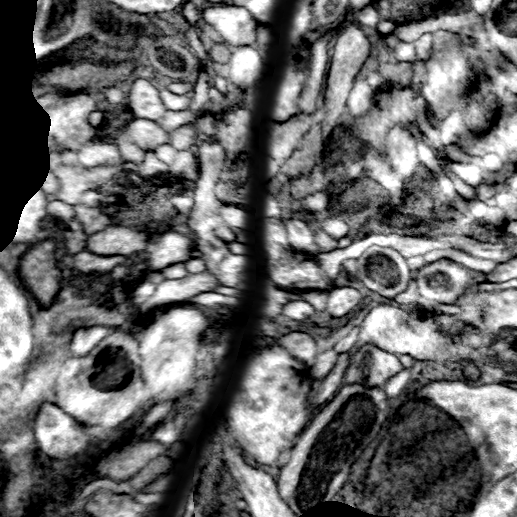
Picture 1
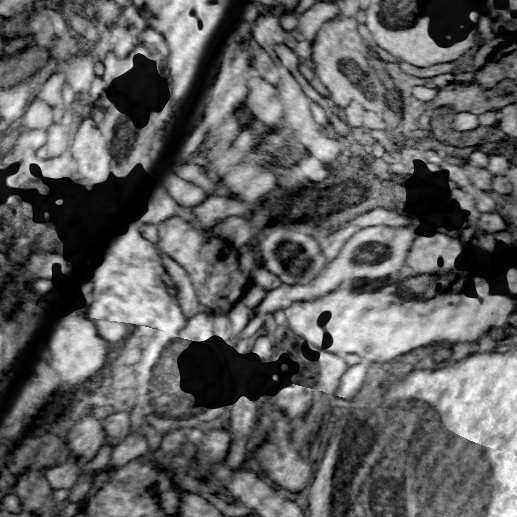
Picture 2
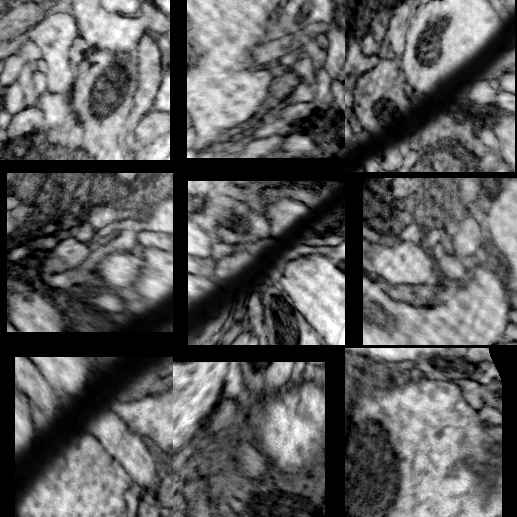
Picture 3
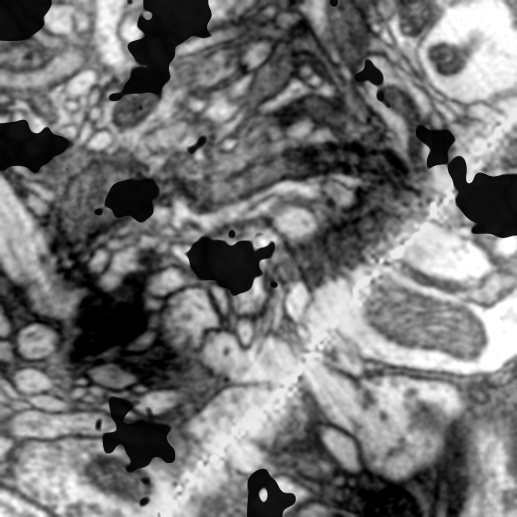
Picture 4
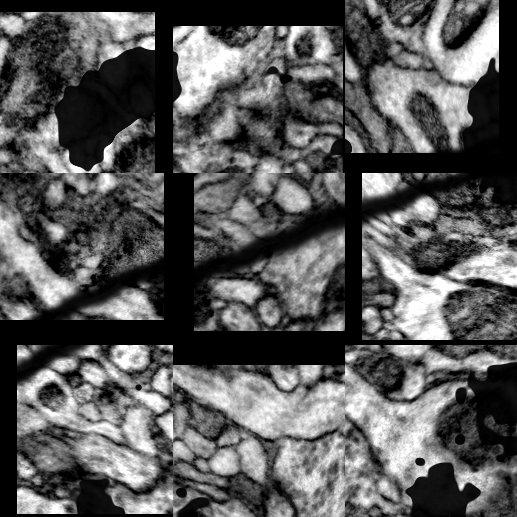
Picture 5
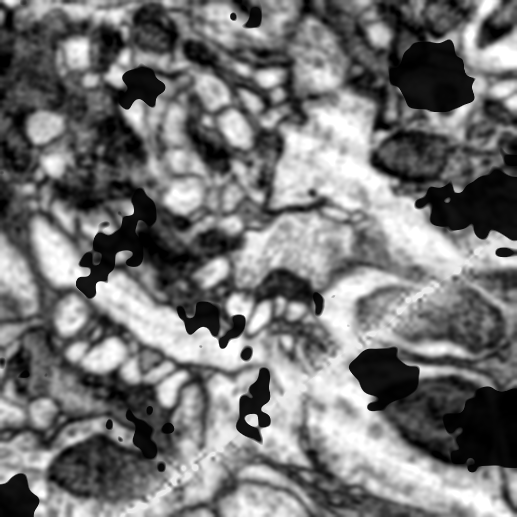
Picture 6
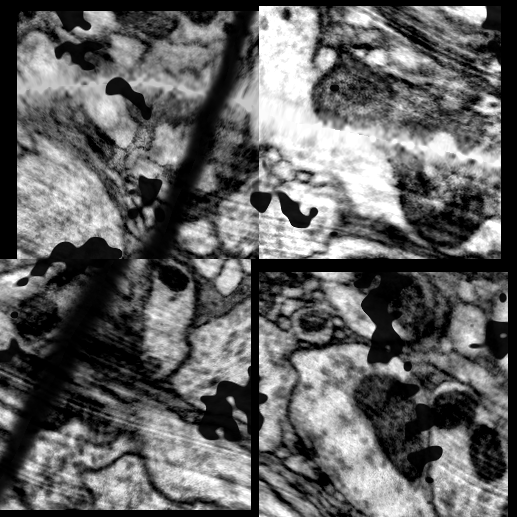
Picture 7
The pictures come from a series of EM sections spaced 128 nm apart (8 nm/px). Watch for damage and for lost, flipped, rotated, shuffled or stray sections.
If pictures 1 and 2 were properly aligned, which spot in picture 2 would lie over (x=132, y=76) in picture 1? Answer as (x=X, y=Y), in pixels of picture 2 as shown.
(x=21, y=79)

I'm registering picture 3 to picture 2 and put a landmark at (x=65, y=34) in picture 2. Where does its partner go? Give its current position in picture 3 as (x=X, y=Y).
(x=37, y=1)

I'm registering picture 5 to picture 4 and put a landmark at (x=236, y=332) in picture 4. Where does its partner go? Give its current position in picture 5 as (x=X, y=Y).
(x=272, y=382)

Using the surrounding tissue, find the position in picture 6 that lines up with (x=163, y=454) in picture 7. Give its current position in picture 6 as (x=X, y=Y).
(x=219, y=510)

